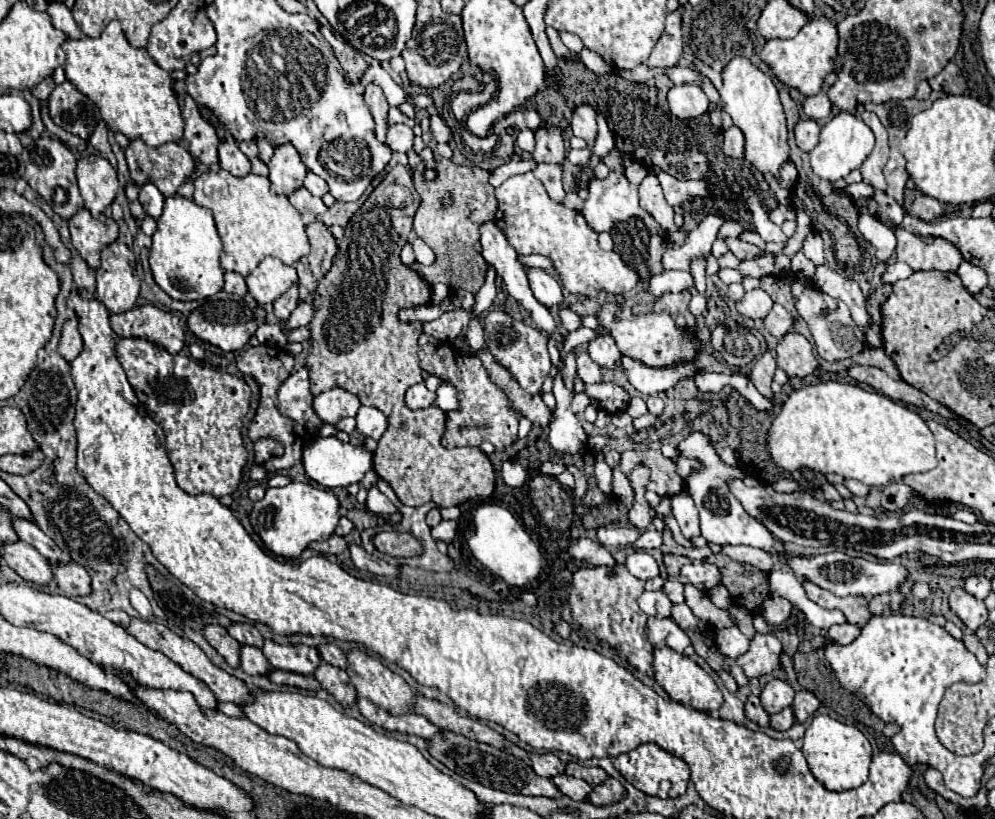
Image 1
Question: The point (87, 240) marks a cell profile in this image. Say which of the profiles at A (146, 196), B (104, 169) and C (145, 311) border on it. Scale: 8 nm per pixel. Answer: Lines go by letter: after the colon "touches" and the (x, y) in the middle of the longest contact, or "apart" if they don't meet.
A: apart
B: touches (92, 214)
C: apart

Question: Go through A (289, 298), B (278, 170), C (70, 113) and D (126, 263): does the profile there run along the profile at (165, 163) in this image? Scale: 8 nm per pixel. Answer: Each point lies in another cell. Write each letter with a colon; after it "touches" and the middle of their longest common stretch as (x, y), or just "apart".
A: apart
B: apart
C: apart
D: apart

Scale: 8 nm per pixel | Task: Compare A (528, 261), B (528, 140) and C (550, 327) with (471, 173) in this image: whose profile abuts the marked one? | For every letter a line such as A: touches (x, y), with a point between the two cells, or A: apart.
A: apart
B: apart
C: touches (480, 225)

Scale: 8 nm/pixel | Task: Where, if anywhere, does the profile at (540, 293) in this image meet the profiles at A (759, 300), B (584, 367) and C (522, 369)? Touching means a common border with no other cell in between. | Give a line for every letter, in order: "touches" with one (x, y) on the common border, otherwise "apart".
A: apart
B: apart
C: apart

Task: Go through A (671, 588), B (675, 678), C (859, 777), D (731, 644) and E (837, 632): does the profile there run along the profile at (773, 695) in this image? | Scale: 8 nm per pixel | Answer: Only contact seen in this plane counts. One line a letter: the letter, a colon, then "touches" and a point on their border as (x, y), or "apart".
A: apart
B: apart
C: apart
D: apart
E: apart

